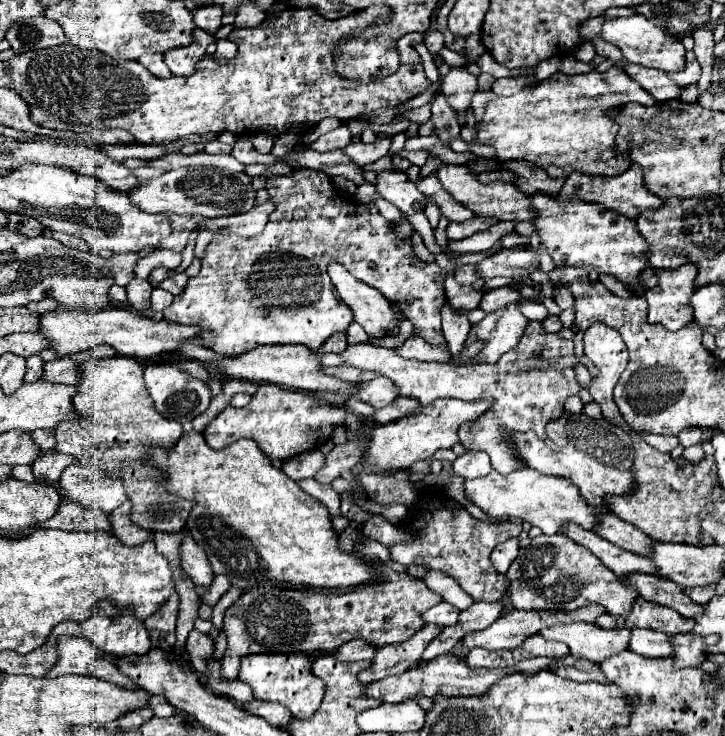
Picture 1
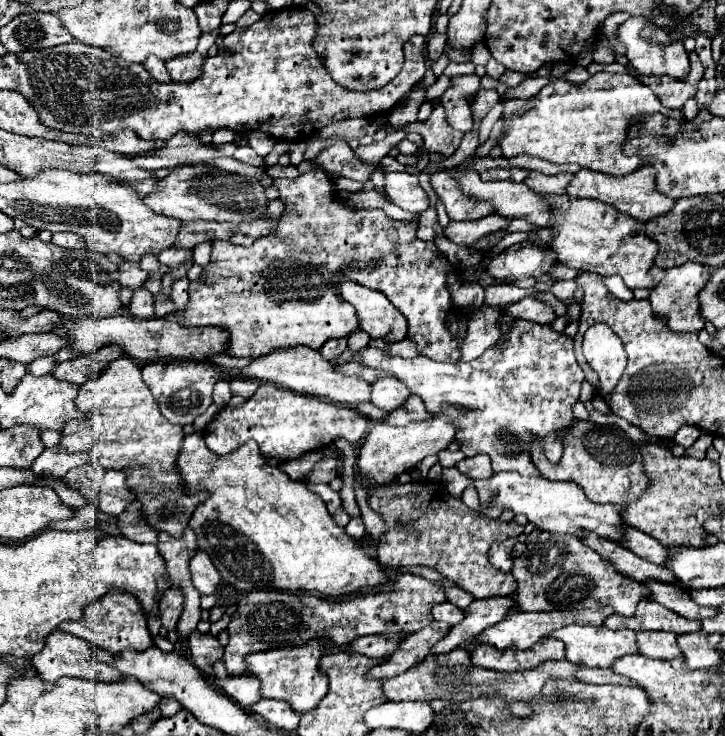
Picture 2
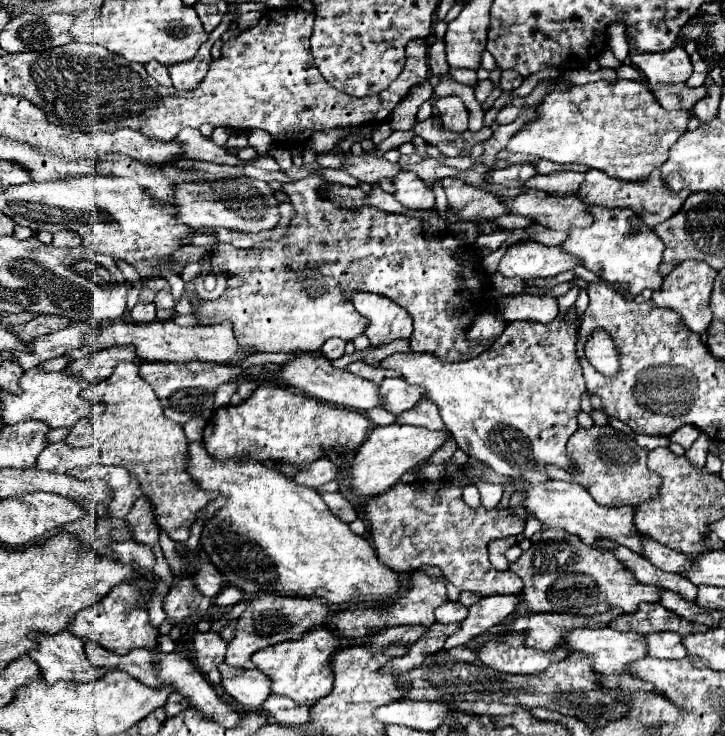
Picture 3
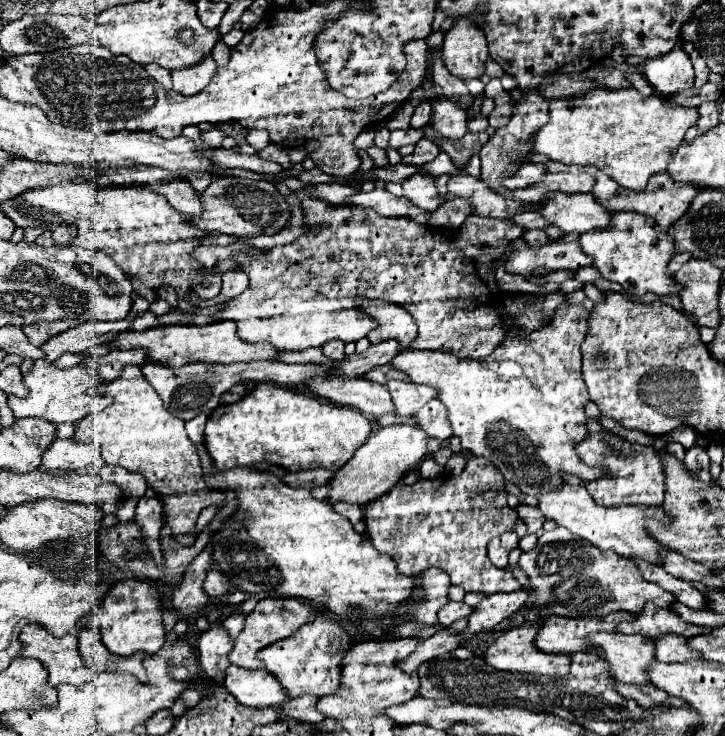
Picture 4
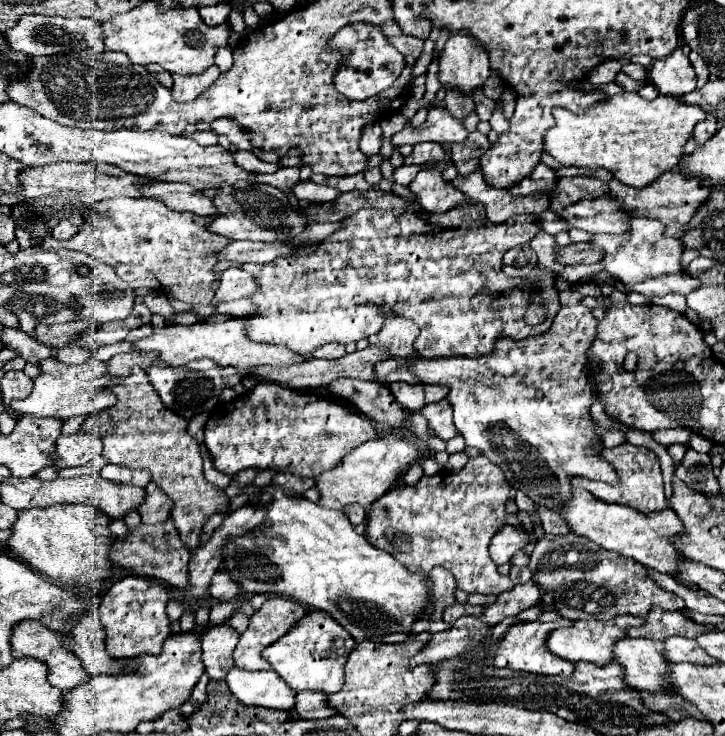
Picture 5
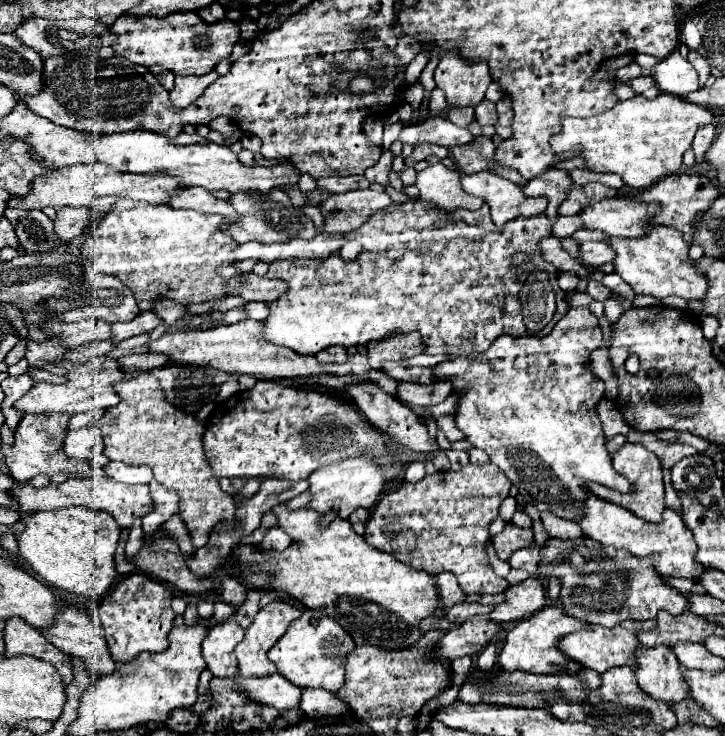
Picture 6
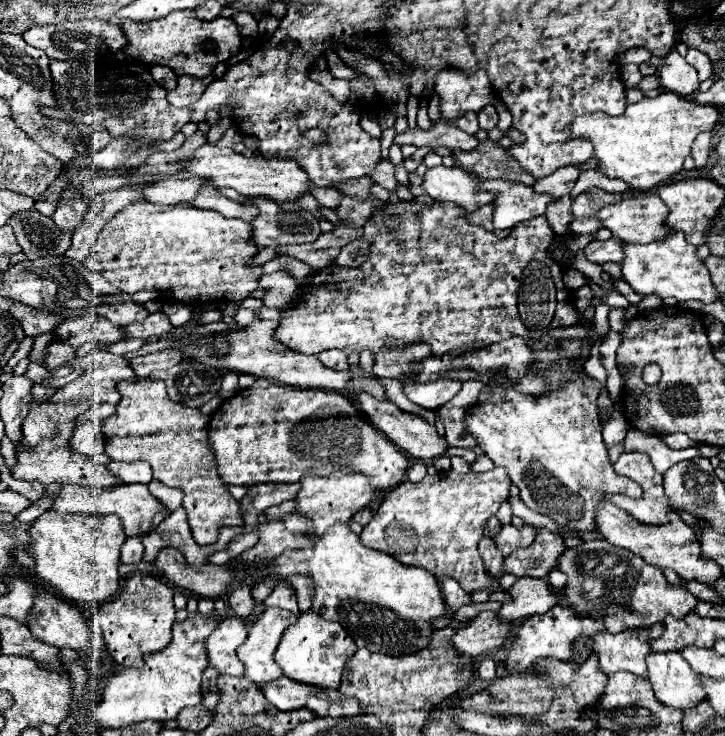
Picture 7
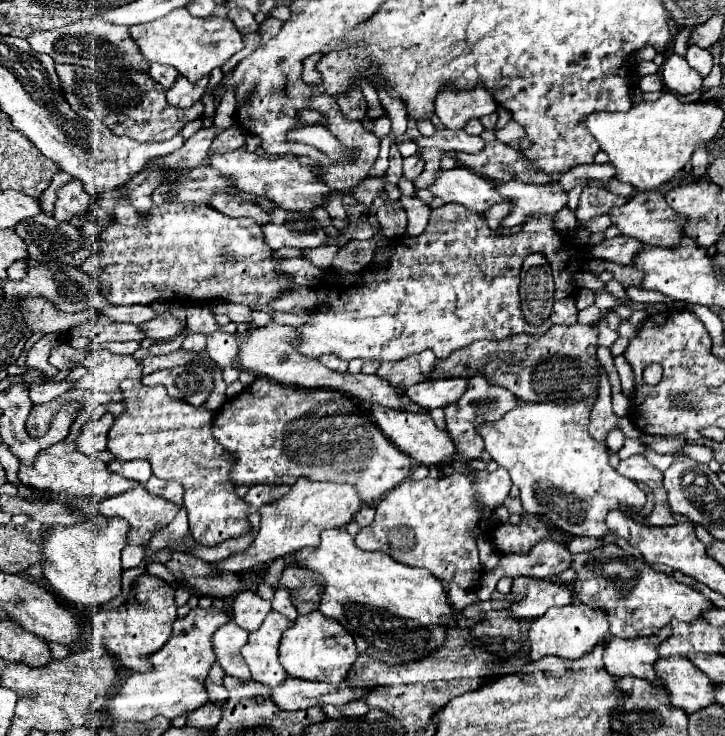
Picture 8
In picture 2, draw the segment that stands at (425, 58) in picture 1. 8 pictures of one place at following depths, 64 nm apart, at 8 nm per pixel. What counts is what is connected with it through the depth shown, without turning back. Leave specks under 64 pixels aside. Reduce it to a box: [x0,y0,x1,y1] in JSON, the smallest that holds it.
[388,56,436,126]

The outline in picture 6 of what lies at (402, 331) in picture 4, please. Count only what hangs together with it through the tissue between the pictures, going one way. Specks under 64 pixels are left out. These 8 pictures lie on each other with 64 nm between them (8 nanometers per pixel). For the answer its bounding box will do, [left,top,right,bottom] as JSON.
[368,332,422,370]

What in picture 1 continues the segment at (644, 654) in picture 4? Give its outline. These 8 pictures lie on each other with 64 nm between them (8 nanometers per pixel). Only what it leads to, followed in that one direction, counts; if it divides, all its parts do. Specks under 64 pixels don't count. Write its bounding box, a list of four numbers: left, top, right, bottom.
[540,622,628,662]

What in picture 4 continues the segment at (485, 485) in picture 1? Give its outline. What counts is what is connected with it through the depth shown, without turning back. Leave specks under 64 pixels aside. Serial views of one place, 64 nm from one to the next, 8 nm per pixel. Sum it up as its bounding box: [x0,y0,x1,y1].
[538,484,664,564]

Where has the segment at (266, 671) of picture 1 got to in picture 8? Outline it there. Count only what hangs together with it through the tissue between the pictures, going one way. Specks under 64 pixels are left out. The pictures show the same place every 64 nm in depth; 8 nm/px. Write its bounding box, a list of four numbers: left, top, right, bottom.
[280,612,358,684]

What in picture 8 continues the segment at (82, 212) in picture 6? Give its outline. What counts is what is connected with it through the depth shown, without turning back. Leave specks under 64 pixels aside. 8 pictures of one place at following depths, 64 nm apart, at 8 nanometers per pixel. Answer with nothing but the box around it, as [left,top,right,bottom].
[54,180,90,222]

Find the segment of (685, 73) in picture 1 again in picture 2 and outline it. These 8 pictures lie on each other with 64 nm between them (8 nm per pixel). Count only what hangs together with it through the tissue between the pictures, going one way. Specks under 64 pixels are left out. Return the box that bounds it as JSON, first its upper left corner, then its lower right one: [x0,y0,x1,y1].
[684,52,704,84]

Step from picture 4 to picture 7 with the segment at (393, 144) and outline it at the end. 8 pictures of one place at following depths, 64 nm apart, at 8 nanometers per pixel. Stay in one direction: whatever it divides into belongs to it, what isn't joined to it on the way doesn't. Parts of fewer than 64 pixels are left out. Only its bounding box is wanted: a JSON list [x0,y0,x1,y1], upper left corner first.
[396,120,478,150]

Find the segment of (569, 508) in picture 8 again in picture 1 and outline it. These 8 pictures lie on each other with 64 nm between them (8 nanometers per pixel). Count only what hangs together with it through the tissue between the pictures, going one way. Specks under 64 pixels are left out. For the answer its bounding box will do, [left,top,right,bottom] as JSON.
[340,322,580,472]

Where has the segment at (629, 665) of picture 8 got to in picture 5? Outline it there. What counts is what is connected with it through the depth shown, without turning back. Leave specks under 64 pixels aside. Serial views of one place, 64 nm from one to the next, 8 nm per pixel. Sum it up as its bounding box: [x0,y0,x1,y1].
[546,616,644,664]

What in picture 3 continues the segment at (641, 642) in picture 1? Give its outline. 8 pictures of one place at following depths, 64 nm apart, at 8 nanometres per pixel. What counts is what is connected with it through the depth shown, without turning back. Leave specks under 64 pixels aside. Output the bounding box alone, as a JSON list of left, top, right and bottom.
[644,632,684,660]

